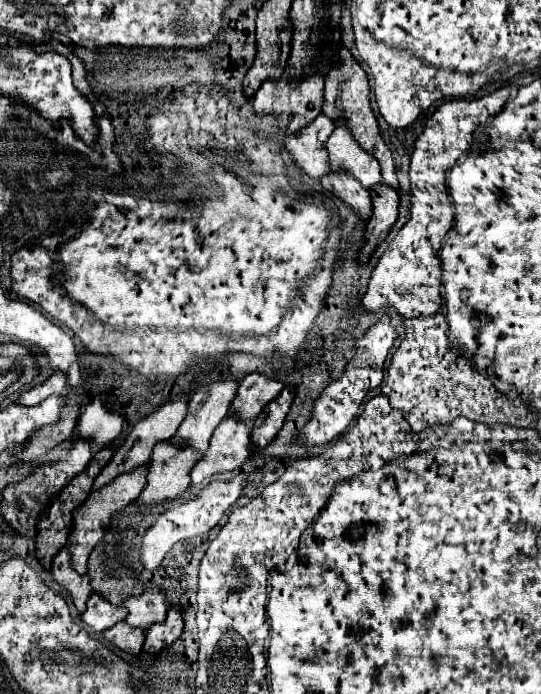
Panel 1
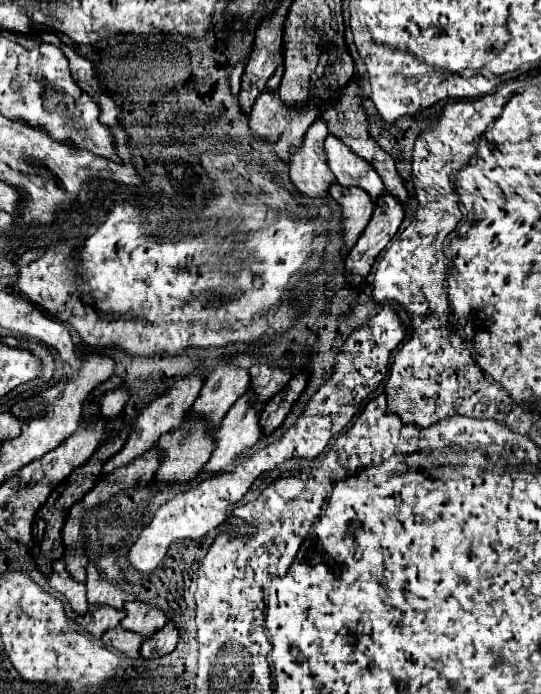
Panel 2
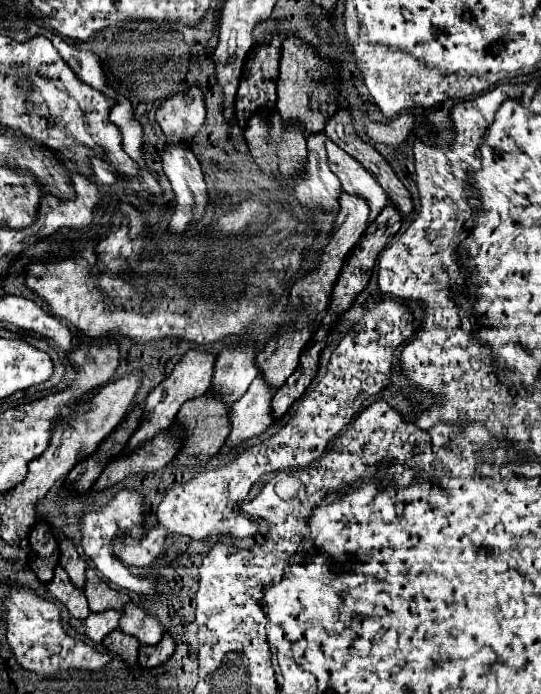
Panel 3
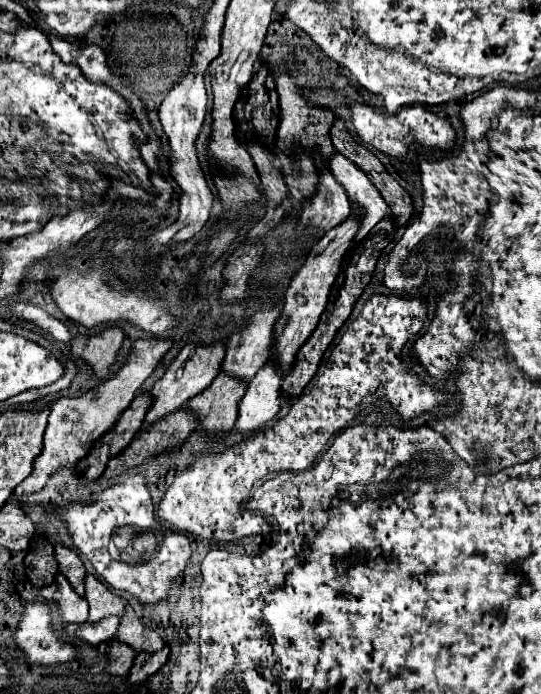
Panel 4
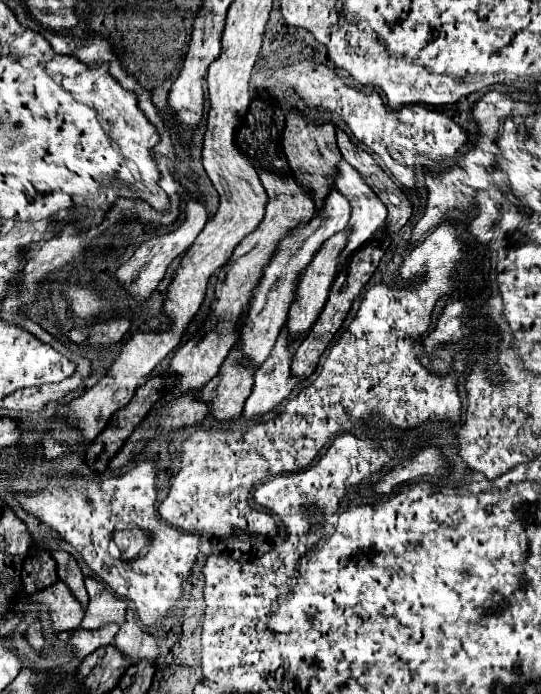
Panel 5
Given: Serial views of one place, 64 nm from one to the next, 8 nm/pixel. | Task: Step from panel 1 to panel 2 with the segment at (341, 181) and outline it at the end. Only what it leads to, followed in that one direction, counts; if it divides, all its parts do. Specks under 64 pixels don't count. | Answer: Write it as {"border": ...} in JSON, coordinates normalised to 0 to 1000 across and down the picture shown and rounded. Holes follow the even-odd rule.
{"border":[[[617,265],[610,271],[614,285],[625,291],[625,297],[632,300],[632,343],[636,343],[636,354],[628,360],[628,366],[640,366],[665,343],[665,337],[673,334],[677,323],[688,314],[691,305],[691,294],[684,288],[684,282],[677,277],[669,277],[665,271],[632,271],[625,265]]]}

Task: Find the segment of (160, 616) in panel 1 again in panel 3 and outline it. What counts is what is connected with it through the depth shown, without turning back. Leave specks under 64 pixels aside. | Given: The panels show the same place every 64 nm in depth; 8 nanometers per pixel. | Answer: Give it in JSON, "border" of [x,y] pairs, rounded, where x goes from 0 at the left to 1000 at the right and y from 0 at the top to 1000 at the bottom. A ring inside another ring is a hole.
{"border":[[[248,870],[229,873],[222,890],[222,908],[237,916],[248,916],[259,925],[259,931],[288,931],[303,914],[299,899]]]}

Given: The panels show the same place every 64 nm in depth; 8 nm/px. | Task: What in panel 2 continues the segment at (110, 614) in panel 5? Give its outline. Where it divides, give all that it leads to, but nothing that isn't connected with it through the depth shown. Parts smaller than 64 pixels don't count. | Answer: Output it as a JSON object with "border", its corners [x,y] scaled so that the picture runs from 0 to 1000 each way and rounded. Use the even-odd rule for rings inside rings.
{"border":[[[163,813],[163,818],[159,818],[159,859],[163,859],[166,870],[207,873],[214,879],[226,879],[229,867],[248,865],[244,856],[237,856],[222,844],[207,841],[203,836],[189,833],[181,818],[170,813]]]}

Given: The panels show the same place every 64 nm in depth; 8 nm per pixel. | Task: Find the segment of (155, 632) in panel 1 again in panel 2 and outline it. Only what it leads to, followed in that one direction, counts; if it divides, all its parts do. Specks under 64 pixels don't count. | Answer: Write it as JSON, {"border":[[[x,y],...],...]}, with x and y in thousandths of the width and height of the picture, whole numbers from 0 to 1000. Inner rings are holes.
{"border":[[[311,896],[299,908],[292,908],[281,919],[274,919],[262,928],[259,945],[262,948],[274,948],[274,951],[307,945],[307,942],[314,942],[325,934],[325,928],[329,928],[329,908],[322,905],[318,896]]]}

